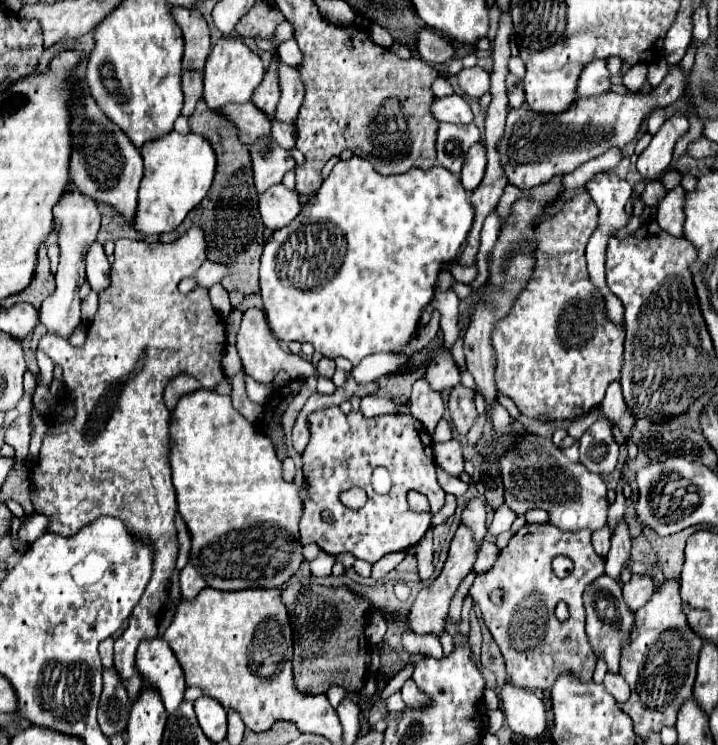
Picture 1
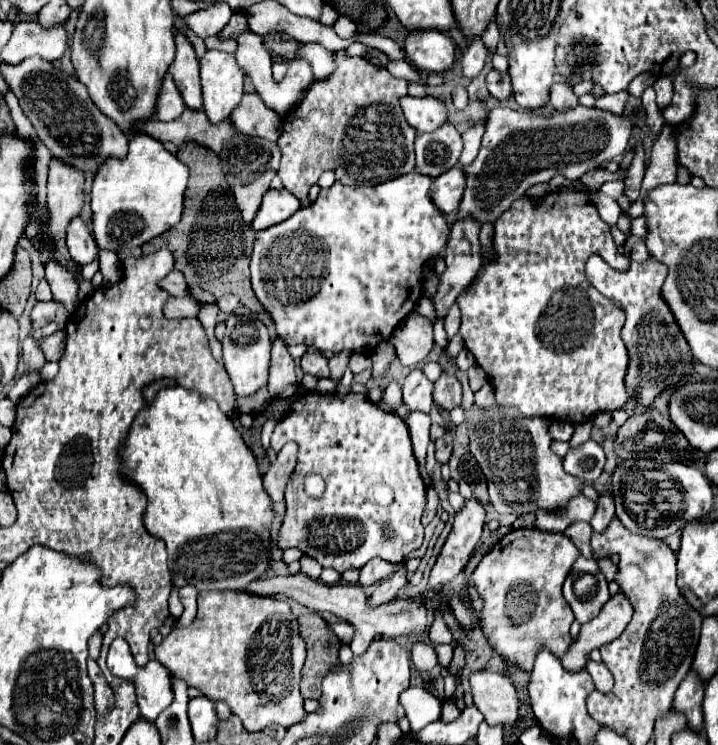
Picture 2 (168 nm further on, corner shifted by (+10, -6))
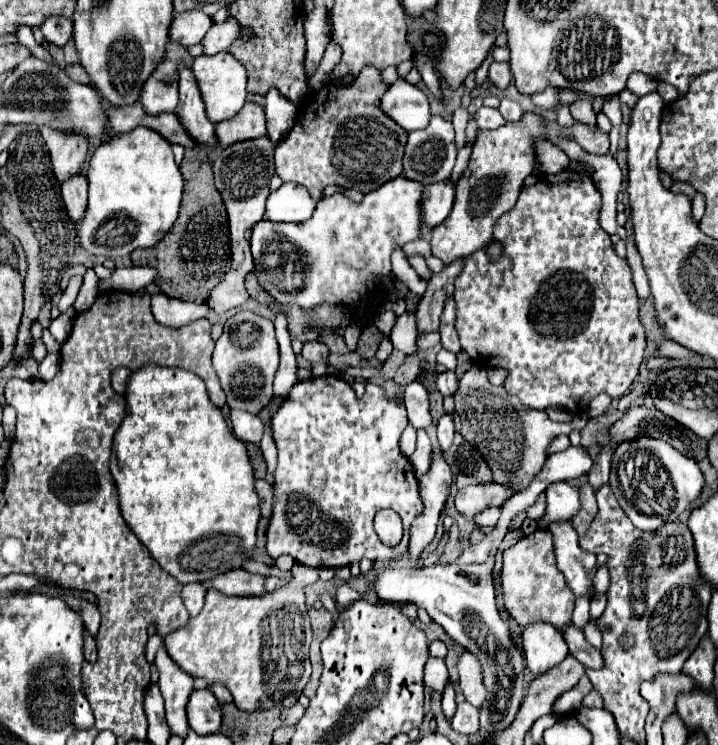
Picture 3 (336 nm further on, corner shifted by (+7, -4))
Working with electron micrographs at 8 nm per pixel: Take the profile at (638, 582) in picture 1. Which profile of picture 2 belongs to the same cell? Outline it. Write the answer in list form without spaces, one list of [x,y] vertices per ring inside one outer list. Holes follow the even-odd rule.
[[[619,591],[615,597],[611,597],[603,605],[601,613],[597,615],[597,619],[593,619],[593,623],[587,623],[585,627],[581,627],[579,639],[573,641],[569,655],[565,655],[565,659],[561,659],[561,663],[569,671],[583,669],[585,657],[593,649],[599,649],[601,645],[617,639],[617,635],[621,635],[621,631],[631,621],[631,615],[633,615],[631,601],[623,591]]]

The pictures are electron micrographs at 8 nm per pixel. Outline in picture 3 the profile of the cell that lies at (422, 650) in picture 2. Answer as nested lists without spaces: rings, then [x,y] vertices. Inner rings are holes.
[[[430,657],[428,665],[426,665],[426,675],[424,675],[424,685],[436,693],[444,693],[444,687],[448,683],[448,673],[446,673],[446,665],[444,659],[436,659]]]

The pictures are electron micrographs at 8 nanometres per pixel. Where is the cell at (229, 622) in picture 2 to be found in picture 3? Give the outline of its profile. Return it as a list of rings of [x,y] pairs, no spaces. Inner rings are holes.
[[[294,565],[290,581],[272,593],[252,595],[252,597],[228,597],[216,589],[206,593],[206,605],[202,613],[188,619],[188,623],[170,635],[166,635],[164,645],[168,655],[192,677],[202,677],[210,683],[224,683],[232,697],[234,705],[240,711],[258,711],[258,709],[284,709],[292,705],[302,693],[304,685],[310,679],[310,657],[308,647],[312,641],[312,629],[308,621],[308,607],[304,589],[318,581],[318,569],[308,569],[304,565]]]

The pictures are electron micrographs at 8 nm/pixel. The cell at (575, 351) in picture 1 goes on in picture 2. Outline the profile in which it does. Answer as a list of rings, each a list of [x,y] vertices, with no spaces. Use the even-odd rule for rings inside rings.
[[[549,193],[537,203],[519,199],[495,221],[493,247],[497,257],[477,273],[473,289],[463,291],[457,305],[463,319],[459,333],[465,349],[473,353],[477,365],[487,373],[497,403],[515,407],[525,417],[551,417],[573,425],[589,421],[597,411],[621,409],[629,399],[623,385],[629,357],[619,335],[625,313],[585,279],[585,261],[597,253],[609,265],[625,269],[629,259],[617,253],[609,225],[601,221],[593,199],[577,193]]]

